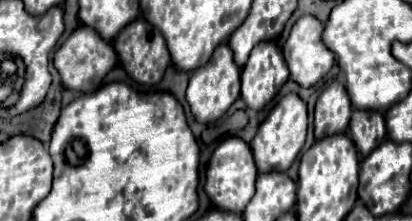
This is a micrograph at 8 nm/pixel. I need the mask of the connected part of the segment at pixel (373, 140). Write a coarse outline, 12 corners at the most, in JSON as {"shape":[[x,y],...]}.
{"shape":[[354,111],[350,137],[362,157],[386,139],[384,115]]}

